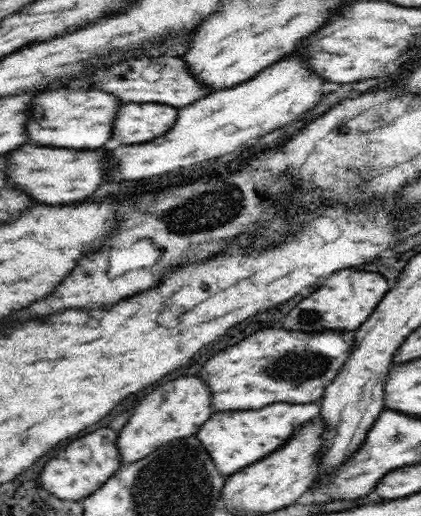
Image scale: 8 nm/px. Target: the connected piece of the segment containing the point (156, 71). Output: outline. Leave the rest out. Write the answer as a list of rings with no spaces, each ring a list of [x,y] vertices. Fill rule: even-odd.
[[[153,57],[153,59],[125,59],[123,63],[117,63],[105,71],[97,71],[91,79],[93,89],[103,89],[107,93],[117,95],[123,103],[135,101],[135,103],[167,103],[173,107],[185,107],[209,93],[207,87],[197,83],[191,73],[187,73],[187,65],[179,57]]]

